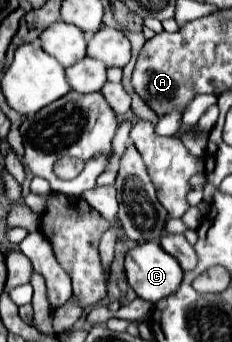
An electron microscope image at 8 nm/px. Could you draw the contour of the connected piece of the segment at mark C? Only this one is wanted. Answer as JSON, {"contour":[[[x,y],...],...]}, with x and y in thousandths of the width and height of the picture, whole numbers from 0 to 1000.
{"contour":[[[659,705],[547,734],[539,798],[565,845],[659,886],[754,857],[789,816],[789,787],[763,775],[763,757]]]}

